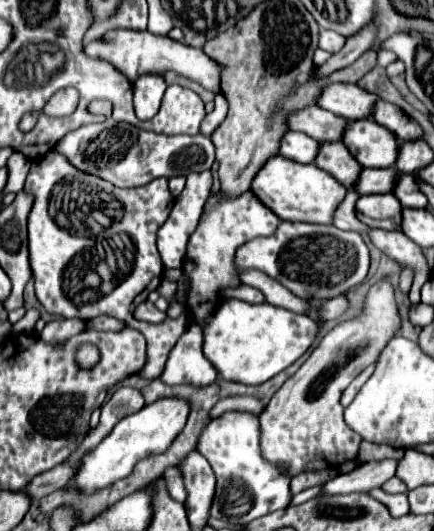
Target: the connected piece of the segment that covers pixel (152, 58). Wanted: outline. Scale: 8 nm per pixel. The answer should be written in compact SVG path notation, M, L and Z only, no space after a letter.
M130 29L110 31L108 35L104 35L104 39L92 41L88 45L88 57L110 63L118 73L128 77L130 83L136 83L138 77L148 75L148 73L166 75L168 71L174 71L182 77L188 77L188 79L196 81L198 85L202 85L204 89L208 89L212 93L222 93L224 65L220 65L218 61L208 57L202 49L184 45L184 43L174 41L170 37L156 37L148 31L130 31Z

